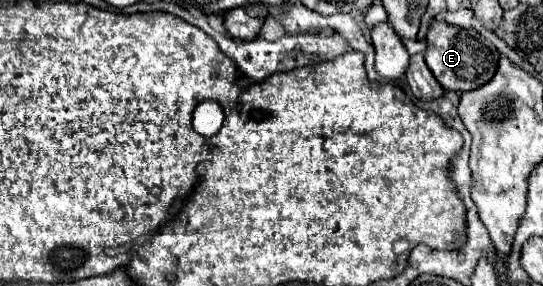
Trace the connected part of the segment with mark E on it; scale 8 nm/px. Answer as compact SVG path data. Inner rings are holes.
M432 20L428 34L426 34L426 44L428 44L428 48L424 52L426 64L428 64L430 72L434 74L434 78L446 90L456 90L456 92L474 90L474 88L486 84L498 68L498 58L500 58L498 50L494 48L494 44L490 40L480 36L472 28L458 28L448 22Z

